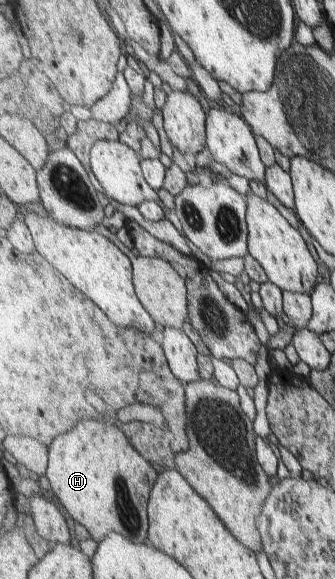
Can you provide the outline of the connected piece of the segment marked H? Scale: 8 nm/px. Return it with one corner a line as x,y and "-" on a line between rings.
82,421
72,433
56,437
50,447
47,479
51,490
69,515
91,533
98,544
112,532
128,535
136,543
149,542
149,499
159,478
160,469
136,451
128,437
114,425
104,425
100,421

